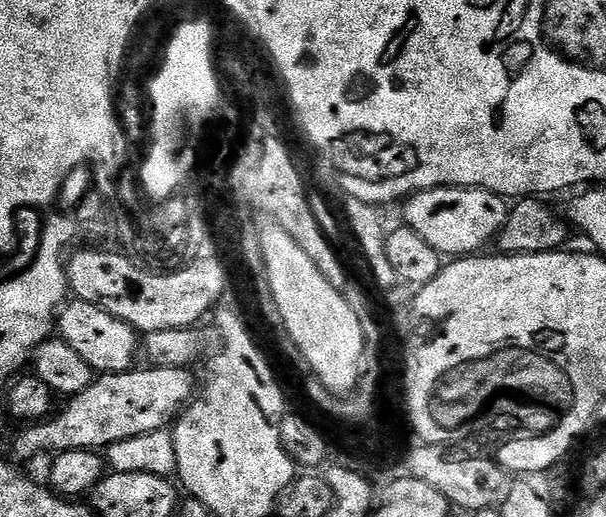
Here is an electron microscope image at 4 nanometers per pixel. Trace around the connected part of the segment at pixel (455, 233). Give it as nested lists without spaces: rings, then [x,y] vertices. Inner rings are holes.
[[[437,187],[419,191],[409,196],[404,206],[405,226],[420,233],[443,257],[470,257],[481,252],[485,243],[493,244],[497,240],[508,214],[507,200],[482,187]]]

